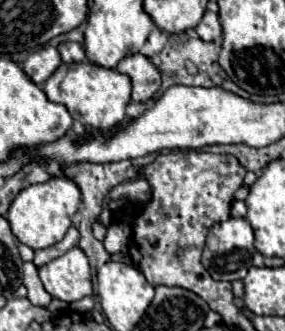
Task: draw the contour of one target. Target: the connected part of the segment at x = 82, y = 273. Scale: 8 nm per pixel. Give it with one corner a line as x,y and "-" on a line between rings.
71,248
63,256
39,268
45,290
63,302
75,302
93,294
91,270
81,248

